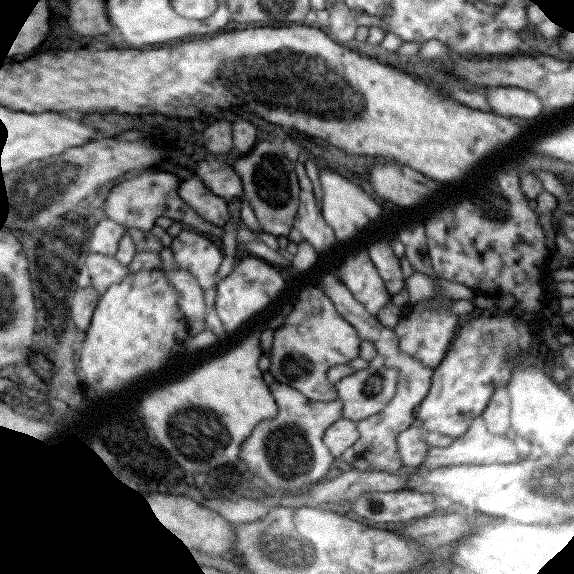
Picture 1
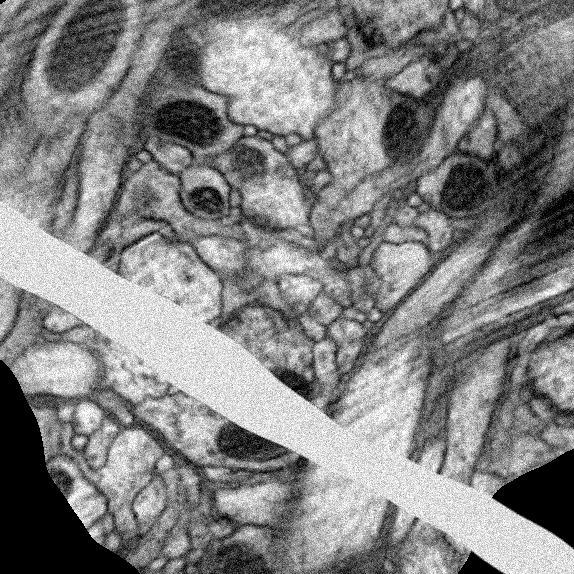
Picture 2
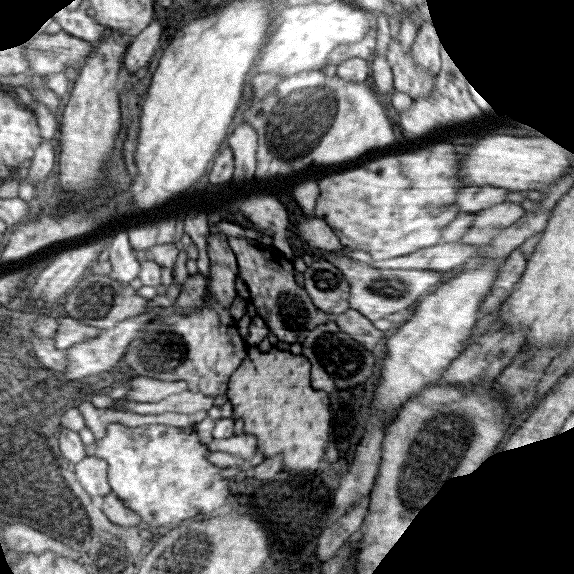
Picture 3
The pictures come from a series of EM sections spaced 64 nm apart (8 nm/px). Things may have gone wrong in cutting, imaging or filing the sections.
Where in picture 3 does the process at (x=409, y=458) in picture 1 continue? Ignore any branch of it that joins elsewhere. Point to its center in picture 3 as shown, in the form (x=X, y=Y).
(x=442, y=258)

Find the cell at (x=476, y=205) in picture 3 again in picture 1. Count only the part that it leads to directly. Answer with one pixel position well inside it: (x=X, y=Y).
(x=497, y=411)

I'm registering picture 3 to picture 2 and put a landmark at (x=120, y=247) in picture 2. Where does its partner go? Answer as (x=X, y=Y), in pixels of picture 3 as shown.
(x=433, y=250)

